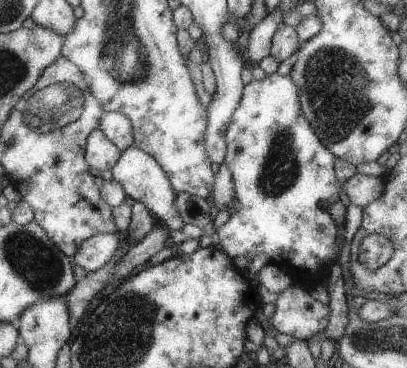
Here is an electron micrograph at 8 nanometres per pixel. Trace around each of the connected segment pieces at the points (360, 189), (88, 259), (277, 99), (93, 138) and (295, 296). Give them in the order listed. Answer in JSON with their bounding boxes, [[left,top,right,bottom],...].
[[346,174,385,209],[71,233,122,273],[217,73,342,270],[85,128,120,173],[272,283,328,341]]

